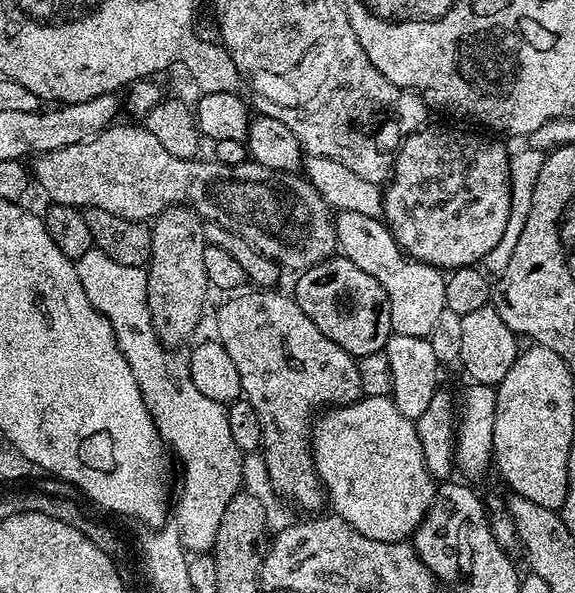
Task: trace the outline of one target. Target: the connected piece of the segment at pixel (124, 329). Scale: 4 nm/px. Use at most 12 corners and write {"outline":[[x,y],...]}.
{"outline":[[96,248],[76,259],[109,310],[185,487],[181,544],[212,551],[235,493],[227,409],[153,329],[149,280]]}

